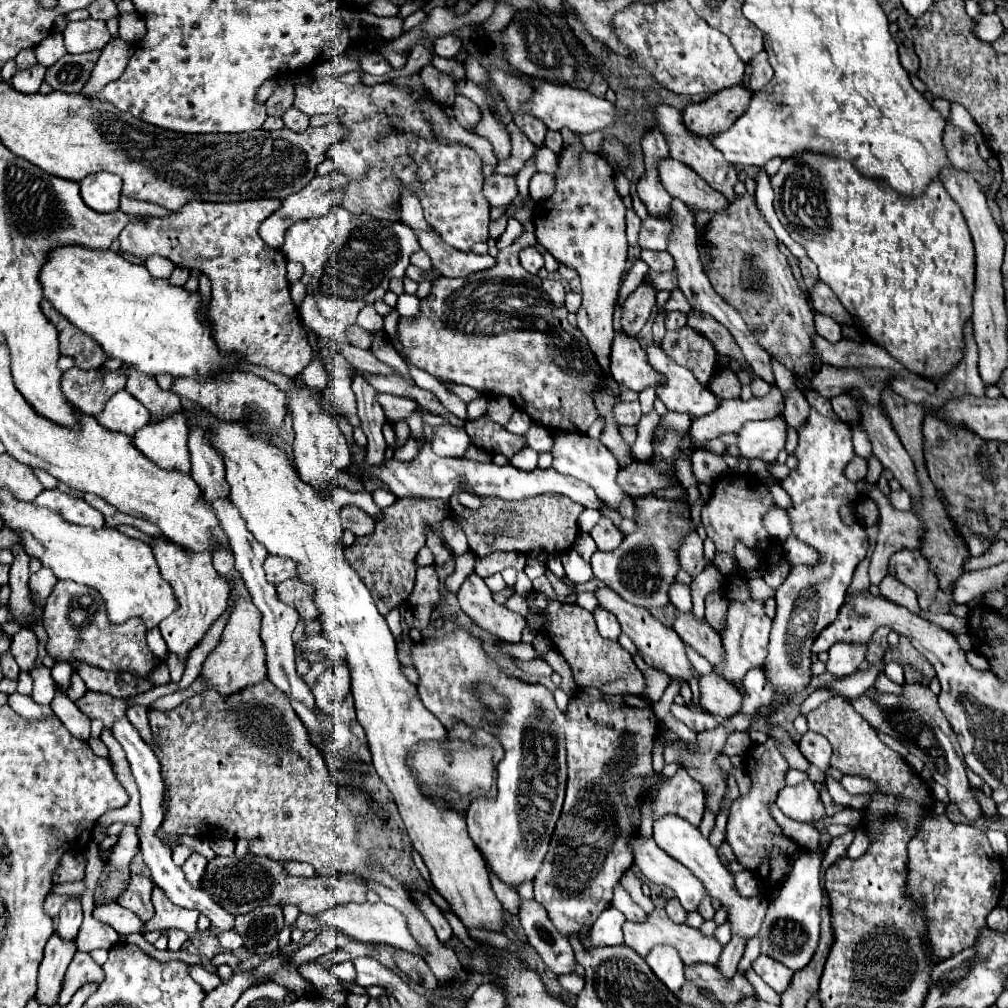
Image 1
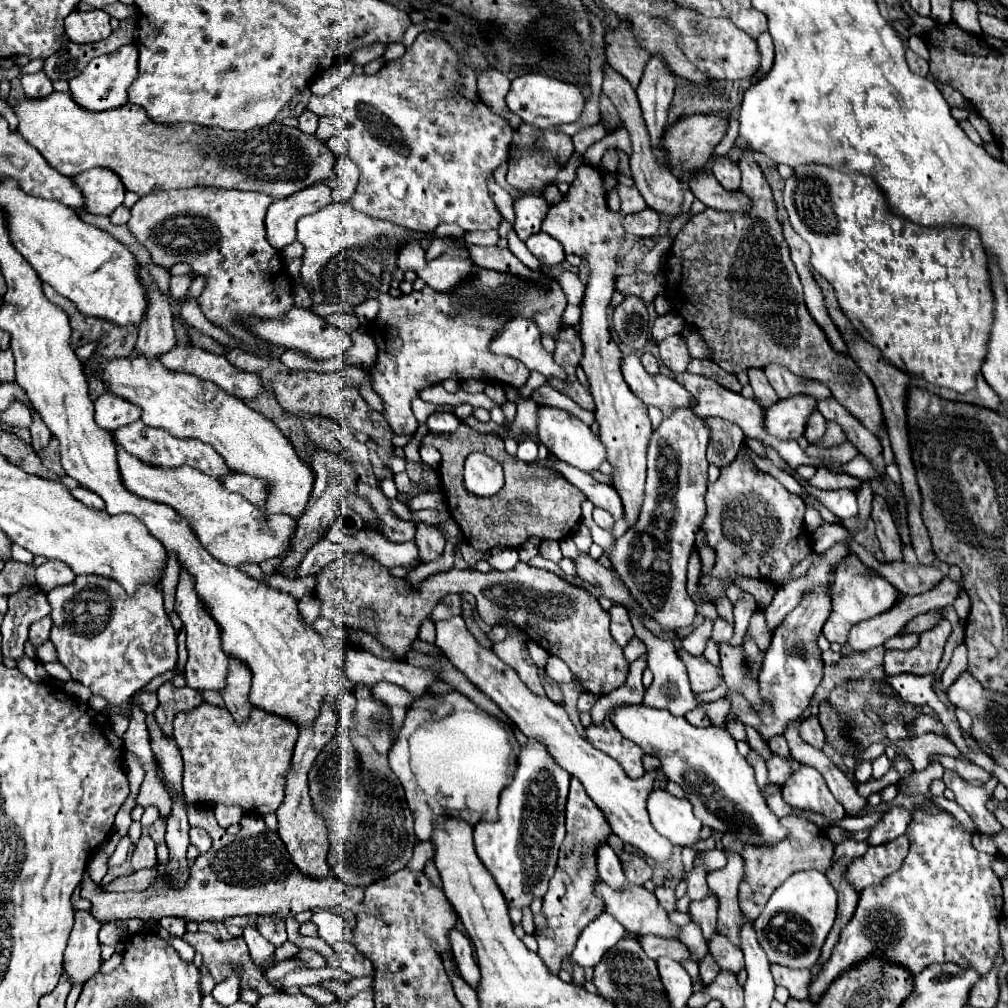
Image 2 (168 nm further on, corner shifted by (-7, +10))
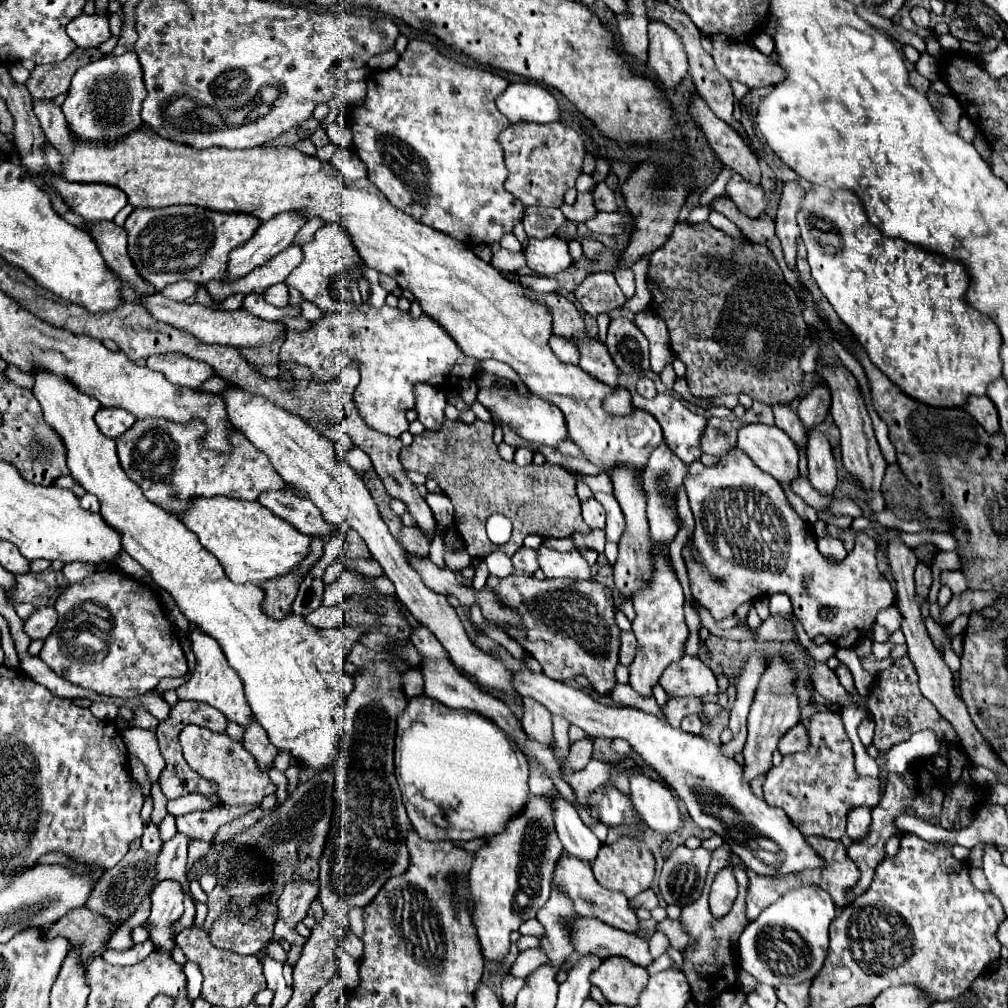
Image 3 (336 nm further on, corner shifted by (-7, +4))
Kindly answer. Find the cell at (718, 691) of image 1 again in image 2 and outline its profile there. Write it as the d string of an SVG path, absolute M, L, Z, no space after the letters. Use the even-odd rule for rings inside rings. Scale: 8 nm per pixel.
M684 649L676 651L678 657L682 659L682 663L686 665L688 677L690 677L690 685L694 693L704 693L714 689L720 683L720 675L718 675L718 667L714 667L710 661L706 661L704 655L700 657L692 657L688 655Z

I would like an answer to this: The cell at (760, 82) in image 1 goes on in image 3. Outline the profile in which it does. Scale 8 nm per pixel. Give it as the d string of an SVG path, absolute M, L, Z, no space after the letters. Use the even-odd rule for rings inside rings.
M760 31L760 33L754 35L754 47L756 47L760 53L768 55L768 57L774 53L774 41L772 41L772 37L766 35L764 31Z

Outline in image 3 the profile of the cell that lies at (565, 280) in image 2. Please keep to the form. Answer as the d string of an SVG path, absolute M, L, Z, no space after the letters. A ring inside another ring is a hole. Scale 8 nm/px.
M526 275L526 277L522 277L522 281L528 285L528 287L532 287L532 289L536 289L536 291L544 291L544 293L548 293L548 291L558 291L562 285L560 285L560 281L556 281L554 277L542 277L542 275Z

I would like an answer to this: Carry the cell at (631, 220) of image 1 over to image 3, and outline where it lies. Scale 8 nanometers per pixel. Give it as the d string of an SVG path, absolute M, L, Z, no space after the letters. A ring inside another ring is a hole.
M604 181L596 185L594 203L598 211L618 211L618 201L620 201L620 195L614 189L610 189Z

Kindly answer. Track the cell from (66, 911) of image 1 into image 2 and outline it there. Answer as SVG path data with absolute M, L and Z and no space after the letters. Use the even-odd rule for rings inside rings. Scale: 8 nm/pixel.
M76 911L76 923L64 951L64 973L72 985L82 985L100 971L100 923L88 911Z

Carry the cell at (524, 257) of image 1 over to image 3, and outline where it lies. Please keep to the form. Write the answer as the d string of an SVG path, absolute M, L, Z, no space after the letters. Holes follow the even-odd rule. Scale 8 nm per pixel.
M548 237L548 239L530 239L526 251L528 267L536 275L556 275L570 267L572 259L568 253L568 243L560 237Z

